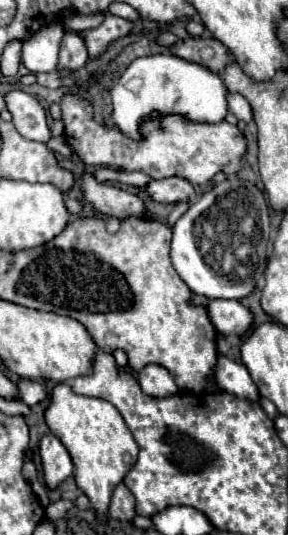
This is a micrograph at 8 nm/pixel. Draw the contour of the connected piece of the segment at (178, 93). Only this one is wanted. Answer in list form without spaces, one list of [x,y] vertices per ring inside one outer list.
[[[148,55],[134,59],[124,75],[118,79],[112,95],[112,123],[128,137],[140,139],[138,121],[152,111],[160,113],[182,113],[190,121],[218,123],[228,113],[226,85],[218,73],[204,69],[204,65],[192,65],[176,55]]]

